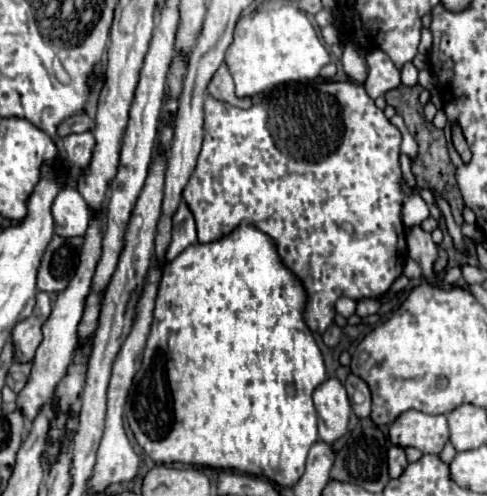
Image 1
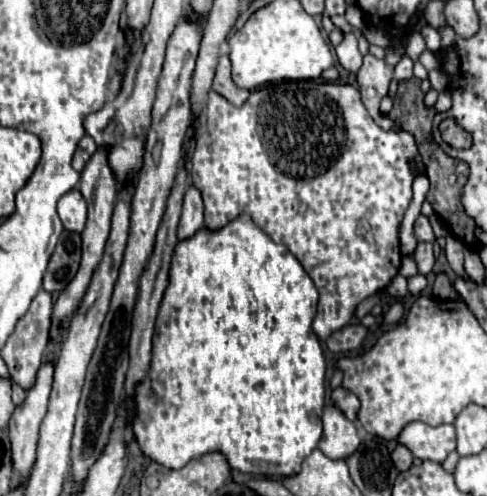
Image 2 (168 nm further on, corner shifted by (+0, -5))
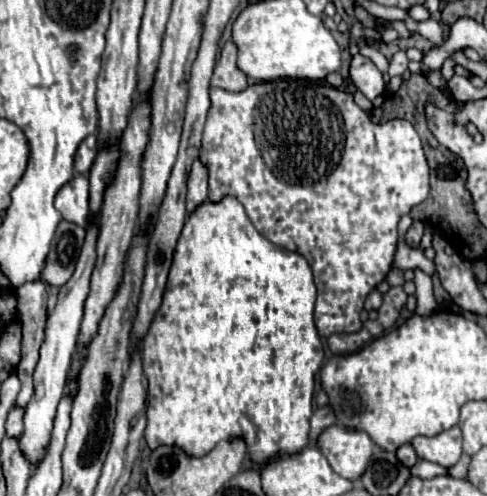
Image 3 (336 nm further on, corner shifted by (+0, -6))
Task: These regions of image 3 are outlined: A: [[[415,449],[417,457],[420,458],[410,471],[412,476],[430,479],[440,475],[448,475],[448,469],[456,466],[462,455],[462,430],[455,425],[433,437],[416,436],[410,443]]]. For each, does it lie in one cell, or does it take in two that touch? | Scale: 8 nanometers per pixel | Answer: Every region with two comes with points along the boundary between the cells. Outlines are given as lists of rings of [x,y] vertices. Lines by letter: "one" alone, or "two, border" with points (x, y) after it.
A: two, border (420, 460), (425, 459), (439, 463), (447, 469)

